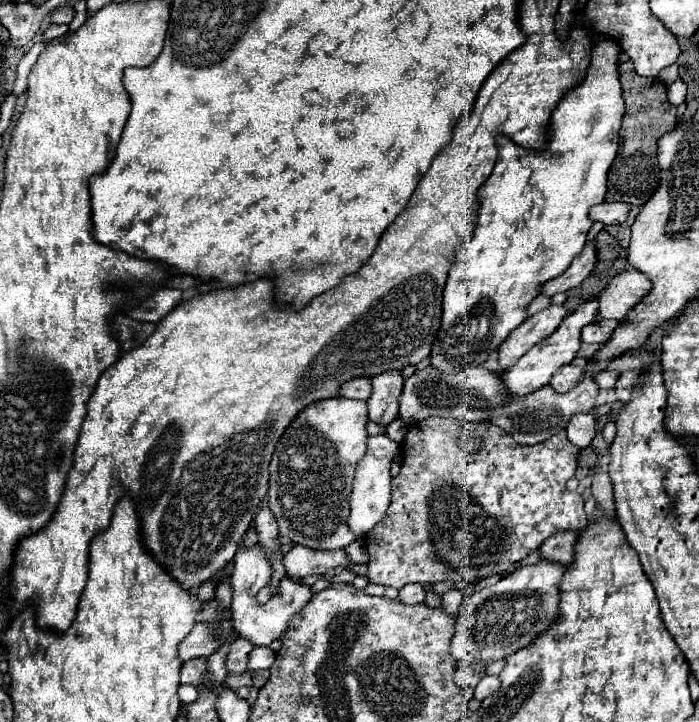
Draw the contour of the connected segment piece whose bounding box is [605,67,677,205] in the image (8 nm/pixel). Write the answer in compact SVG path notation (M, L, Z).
M631 67L619 75L621 87L623 87L623 99L625 99L625 115L621 123L621 145L617 151L617 157L613 161L613 167L609 169L607 175L607 199L605 201L625 201L629 205L643 205L657 189L659 185L659 165L657 165L657 139L665 133L671 131L677 123L675 107L667 101L667 87L659 79L651 77L639 77Z

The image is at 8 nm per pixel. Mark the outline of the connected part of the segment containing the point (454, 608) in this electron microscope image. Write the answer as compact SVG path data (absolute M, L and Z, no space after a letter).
M451 589L441 597L441 607L445 607L449 615L457 615L461 601L463 601L463 593L459 589Z

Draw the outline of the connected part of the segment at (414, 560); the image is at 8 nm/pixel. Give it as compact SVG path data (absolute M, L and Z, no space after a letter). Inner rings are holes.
M437 417L419 421L419 423L409 427L409 433L403 441L401 473L397 477L393 477L393 481L391 481L389 511L385 513L385 519L381 523L377 523L377 527L373 527L373 531L369 531L369 535L365 535L365 539L363 539L363 547L369 553L369 563L367 565L369 565L369 581L371 583L401 589L407 583L421 583L421 585L429 585L429 583L437 583L437 581L471 583L471 581L479 581L479 579L491 577L491 575L505 577L507 573L513 571L515 563L525 559L529 553L537 551L549 535L555 535L559 531L581 531L587 525L587 515L583 511L583 497L579 493L567 491L567 487L565 487L567 479L571 479L575 469L577 469L577 455L579 455L579 447L575 447L567 439L565 431L559 431L553 437L549 437L547 441L537 443L537 445L517 445L511 435L507 435L501 427L493 425L489 429L483 429L481 437L475 437L475 439L481 439L481 451L477 451L475 455L469 455L457 443L457 431L459 429L461 429L461 421L457 421L457 419L437 419Z

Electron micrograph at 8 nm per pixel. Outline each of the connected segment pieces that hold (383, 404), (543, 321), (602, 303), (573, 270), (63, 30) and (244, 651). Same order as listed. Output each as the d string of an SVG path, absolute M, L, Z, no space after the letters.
M385 371L375 375L373 379L373 393L367 401L369 421L387 427L391 421L397 419L399 411L399 395L403 389L401 371Z
M549 305L547 309L531 315L499 347L501 369L517 363L517 359L521 359L521 355L525 355L525 351L529 351L541 339L547 339L561 325L561 319L565 319L567 313L569 313L569 309L565 309L563 305Z
M627 269L615 275L609 285L597 297L599 301L599 317L601 319L617 319L623 321L627 311L649 293L651 281L647 275L635 269Z
M587 241L585 249L573 259L573 263L569 265L569 269L563 275L559 275L557 279L547 281L543 285L543 291L541 293L553 297L557 293L563 293L563 291L569 291L569 289L581 285L591 275L591 271L595 269L595 265L597 265L597 249L595 249L595 243L593 241Z
M51 24L43 33L43 41L47 42L52 39L61 37L68 32L69 26L66 24Z
M235 639L229 645L229 653L227 653L227 659L225 659L227 673L243 673L245 667L247 667L247 659L249 659L251 651L253 651L253 645L249 641Z

